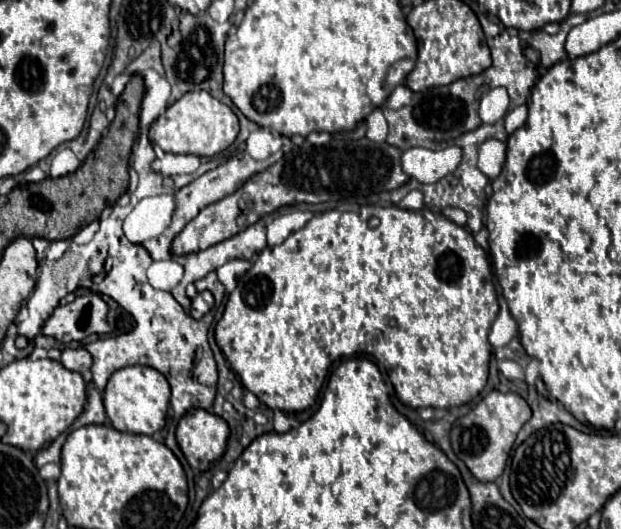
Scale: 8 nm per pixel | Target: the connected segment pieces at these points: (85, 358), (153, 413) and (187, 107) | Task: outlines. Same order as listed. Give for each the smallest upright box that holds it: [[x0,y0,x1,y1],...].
[[61,347,91,373],[105,365,171,435],[149,91,239,157]]

